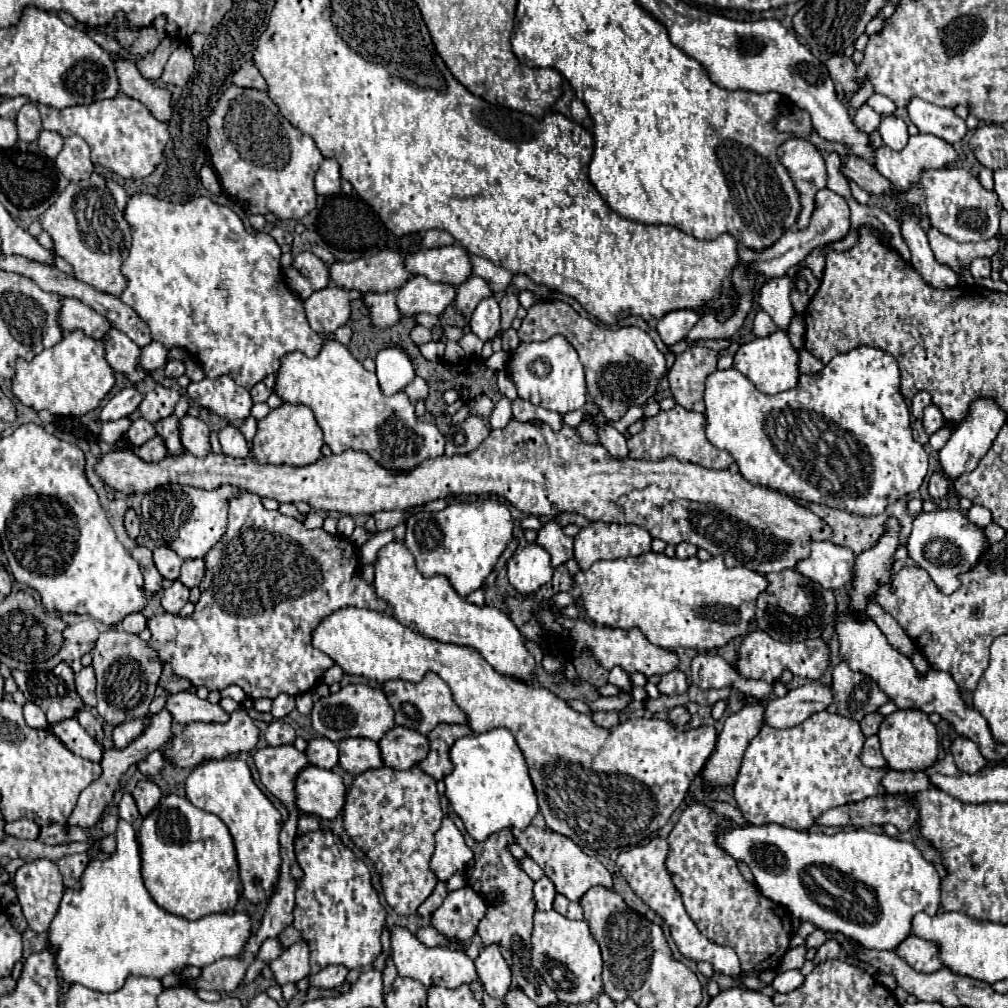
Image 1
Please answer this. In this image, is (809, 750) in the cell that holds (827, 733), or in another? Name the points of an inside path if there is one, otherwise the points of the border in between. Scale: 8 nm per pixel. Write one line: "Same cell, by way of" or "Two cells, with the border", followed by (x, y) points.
Same cell, by way of (823, 744)

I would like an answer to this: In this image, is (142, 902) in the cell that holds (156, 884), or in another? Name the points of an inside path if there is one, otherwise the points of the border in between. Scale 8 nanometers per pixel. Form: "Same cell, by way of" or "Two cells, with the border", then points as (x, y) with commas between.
Two cells, with the border (141, 848), (142, 876), (146, 890), (148, 890), (154, 902), (160, 908), (163, 908), (170, 914), (174, 914), (174, 916), (181, 917)

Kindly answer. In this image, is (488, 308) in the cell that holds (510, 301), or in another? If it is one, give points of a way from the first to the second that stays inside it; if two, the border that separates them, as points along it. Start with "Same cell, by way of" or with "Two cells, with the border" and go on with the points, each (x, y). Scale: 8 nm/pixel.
Two cells, with the border (498, 300), (499, 307), (501, 310), (501, 333)

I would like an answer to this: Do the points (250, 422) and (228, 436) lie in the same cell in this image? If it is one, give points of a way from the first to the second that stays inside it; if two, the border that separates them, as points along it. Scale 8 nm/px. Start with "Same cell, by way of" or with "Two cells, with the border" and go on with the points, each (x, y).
Two cells, with the border (239, 427), (243, 436), (246, 438), (250, 450), (248, 457)

